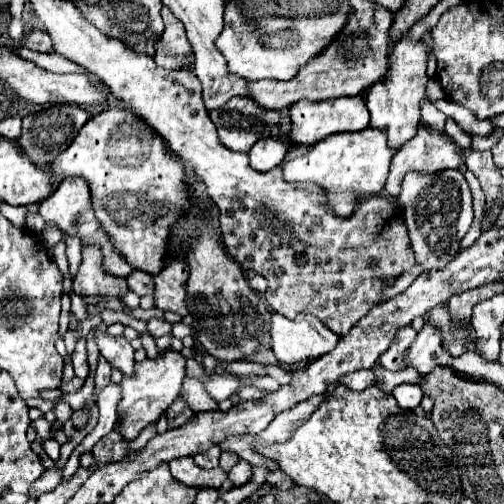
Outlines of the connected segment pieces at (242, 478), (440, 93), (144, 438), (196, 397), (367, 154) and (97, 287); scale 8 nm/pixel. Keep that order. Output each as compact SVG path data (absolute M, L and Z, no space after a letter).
M240 460L230 471L229 479L236 486L244 485L252 475L252 467L245 460Z
M430 80L426 88L426 99L430 102L435 102L440 99L444 99L446 93L440 86L437 80Z
M151 424L146 427L135 440L129 442L130 451L140 450L156 435L156 424Z
M186 378L182 384L182 398L194 412L214 412L218 410L218 402L208 396L206 388L196 378Z
M360 130L360 132L342 132L324 138L316 146L308 150L308 154L290 160L282 170L286 182L314 182L326 190L328 206L334 214L348 218L354 206L374 194L384 190L384 182L388 178L388 168L396 150L386 142L386 130Z
M82 244L82 264L73 279L73 291L77 295L118 296L128 292L124 278L104 270L104 256L98 246Z

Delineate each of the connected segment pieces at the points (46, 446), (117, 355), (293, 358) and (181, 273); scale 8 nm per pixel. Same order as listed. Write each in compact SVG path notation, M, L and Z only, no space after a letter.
M54 438L43 441L42 447L53 461L59 460L61 445Z
M96 332L96 342L102 356L112 364L112 368L118 368L124 376L134 376L134 350L124 336Z
M272 314L272 350L280 364L316 360L334 350L338 340L340 336L312 314L298 314L294 320Z
M168 260L164 270L154 276L154 298L160 310L172 310L180 316L188 314L186 308L186 280L188 280L188 264L182 260Z

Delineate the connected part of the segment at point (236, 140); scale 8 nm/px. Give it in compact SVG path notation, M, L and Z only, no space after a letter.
M234 96L208 114L222 144L234 152L248 152L260 138L270 136L274 124L280 124L276 110L264 110L252 98L242 96Z

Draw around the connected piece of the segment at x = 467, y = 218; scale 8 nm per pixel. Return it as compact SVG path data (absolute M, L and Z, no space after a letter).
M444 170L426 176L410 172L402 182L398 204L404 212L404 222L410 230L416 262L422 266L424 272L446 268L450 260L460 252L460 242L470 230L474 218L472 194L464 176L456 170Z

